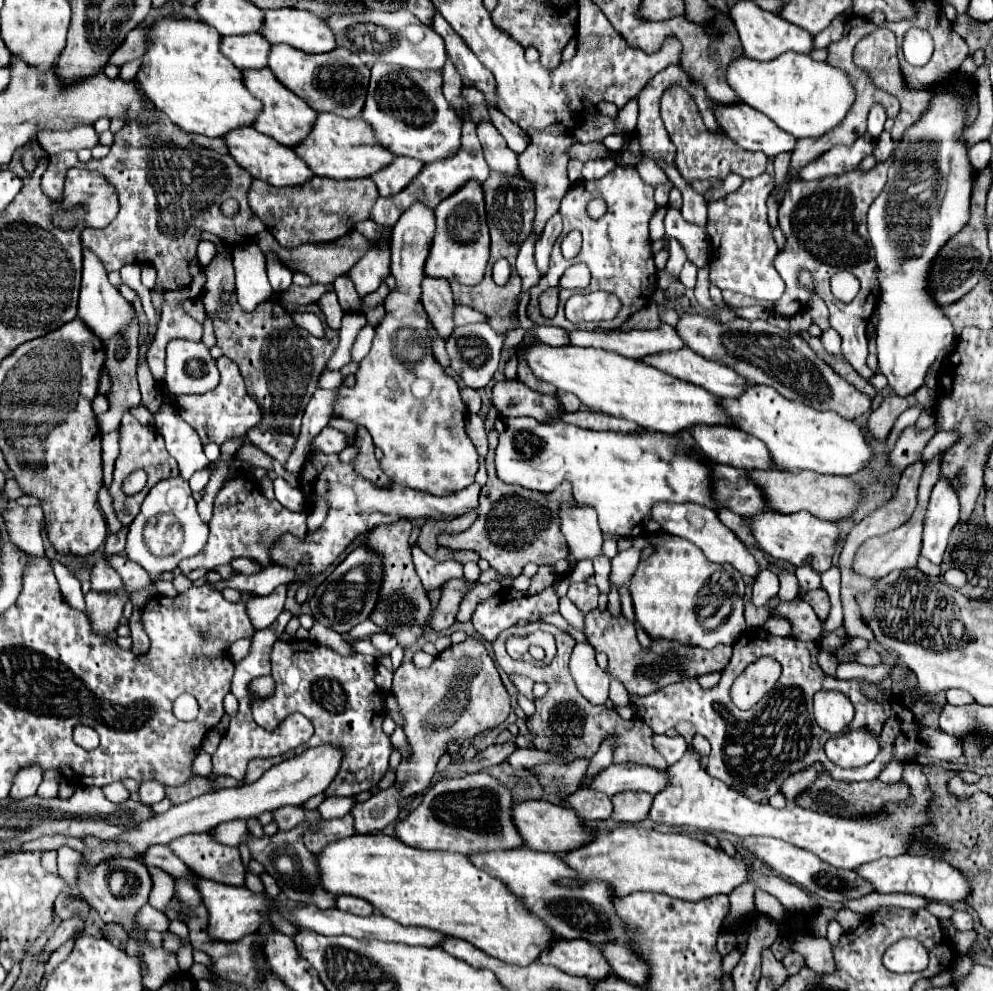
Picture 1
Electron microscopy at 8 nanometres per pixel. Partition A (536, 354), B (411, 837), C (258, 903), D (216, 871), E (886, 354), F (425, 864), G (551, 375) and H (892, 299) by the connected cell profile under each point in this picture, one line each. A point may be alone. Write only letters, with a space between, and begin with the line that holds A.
A G
B
C
D
E H
F

